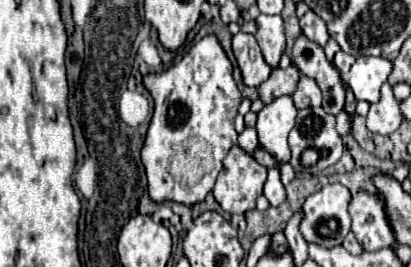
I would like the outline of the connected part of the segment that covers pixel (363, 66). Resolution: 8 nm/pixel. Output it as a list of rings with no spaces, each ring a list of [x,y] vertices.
[[[359,56],[351,70],[345,74],[345,82],[357,100],[375,102],[379,100],[379,88],[383,82],[387,82],[391,68],[393,64],[385,58]]]

